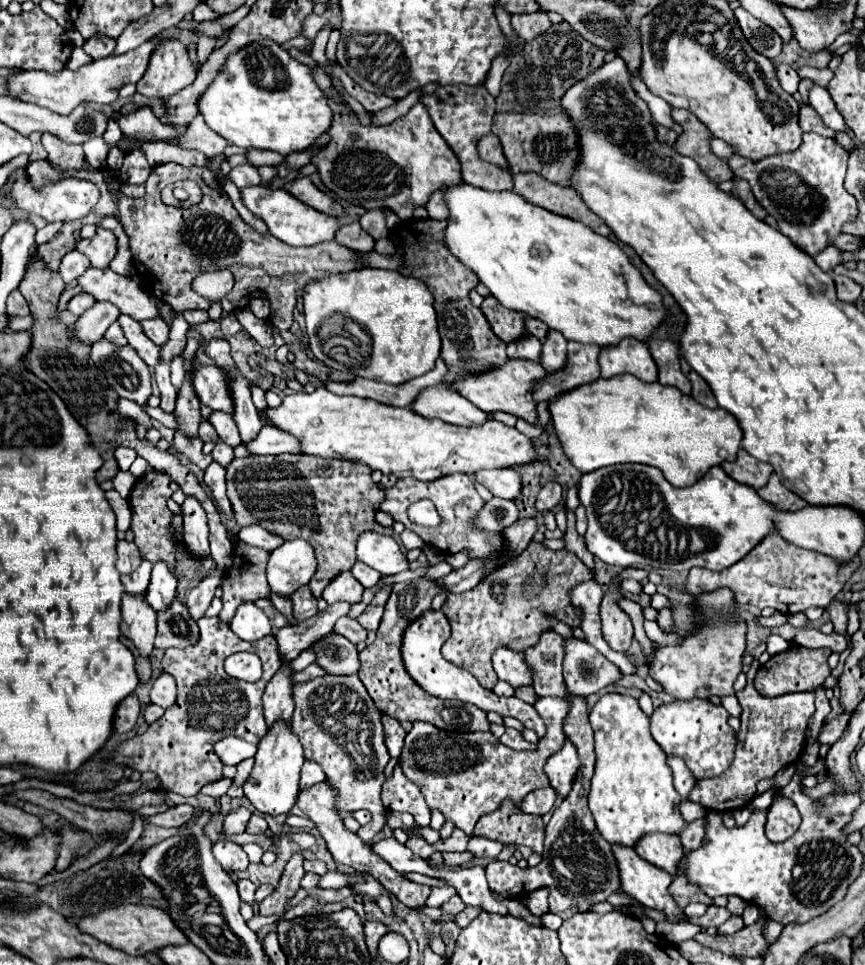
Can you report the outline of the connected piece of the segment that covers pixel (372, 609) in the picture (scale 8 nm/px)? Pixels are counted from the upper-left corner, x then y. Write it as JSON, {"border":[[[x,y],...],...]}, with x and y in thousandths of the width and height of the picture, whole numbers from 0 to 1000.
{"border":[[[427,626],[422,630],[422,634],[415,638],[415,647],[422,651],[422,653],[436,653],[438,645],[440,645],[440,638],[443,638],[443,628],[431,628]]]}

